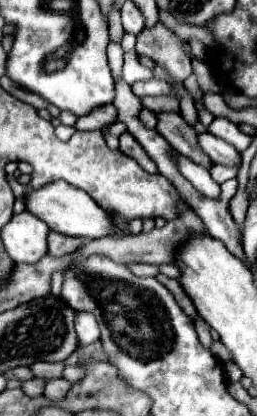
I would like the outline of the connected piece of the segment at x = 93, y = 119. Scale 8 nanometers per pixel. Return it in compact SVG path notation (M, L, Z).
M106 104L106 106L98 106L94 108L90 114L80 116L76 122L76 130L102 130L104 126L112 124L114 120L118 120L118 110L114 104Z

